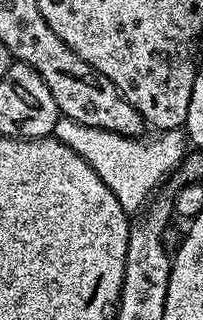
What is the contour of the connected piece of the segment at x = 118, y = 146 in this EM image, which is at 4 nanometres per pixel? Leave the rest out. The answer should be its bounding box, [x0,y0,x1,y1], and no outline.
[54,117,186,213]

